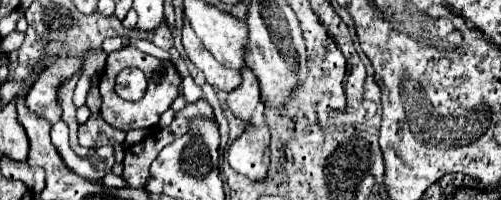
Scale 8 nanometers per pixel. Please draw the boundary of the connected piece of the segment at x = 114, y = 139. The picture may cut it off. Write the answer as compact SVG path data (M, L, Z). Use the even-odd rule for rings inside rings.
M91 114L85 124L79 126L79 144L85 148L101 146L119 146L125 140L125 132L111 128L99 114Z

